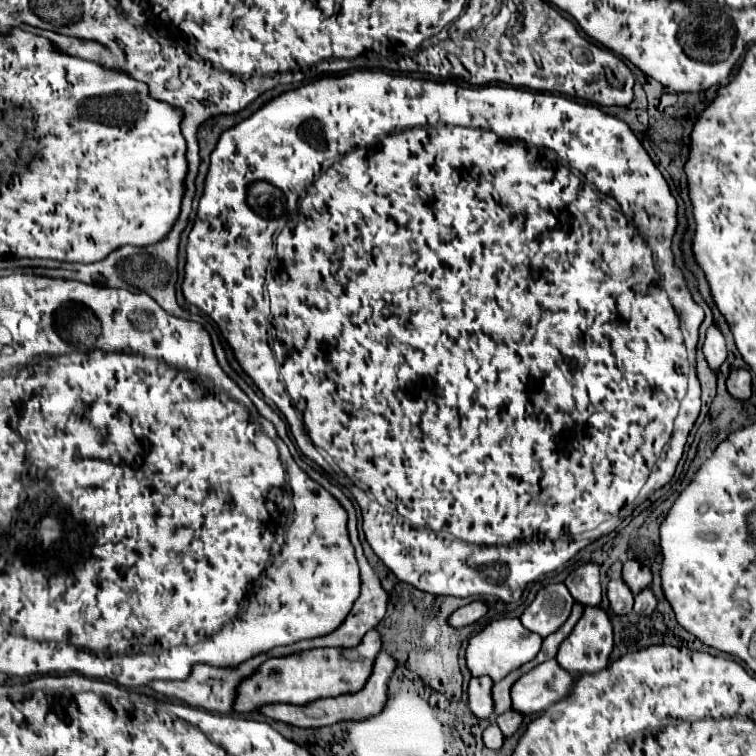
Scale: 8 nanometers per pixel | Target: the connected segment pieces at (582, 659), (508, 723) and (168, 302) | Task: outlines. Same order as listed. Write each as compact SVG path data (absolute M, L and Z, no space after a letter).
M591 607L591 609L583 611L583 617L577 621L571 635L561 643L555 659L557 659L559 667L569 673L595 673L595 671L607 667L607 659L609 659L611 649L613 649L611 621L603 609Z
M507 711L507 713L499 715L495 721L497 721L497 725L499 725L501 733L503 733L505 737L511 737L511 735L519 729L519 725L521 725L523 717L521 717L519 713L515 713L515 711Z
M179 219L175 221L173 229L167 233L167 237L159 243L153 243L153 245L147 245L147 247L133 247L133 245L125 245L121 249L115 249L111 251L103 261L97 261L97 263L91 263L91 265L75 265L71 267L71 263L67 263L67 279L79 279L83 283L93 283L93 285L105 285L105 287L115 287L115 289L129 289L129 291L139 291L139 293L147 293L151 295L167 313L175 315L175 317L183 317L183 319L189 319L189 313L185 313L177 301L175 301L175 283L177 283L177 247L179 247L179 235L181 231L185 229L185 219Z

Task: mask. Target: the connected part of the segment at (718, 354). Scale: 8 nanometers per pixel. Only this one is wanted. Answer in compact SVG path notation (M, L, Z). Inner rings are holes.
M711 325L707 329L707 339L703 343L703 353L711 369L719 369L723 361L727 359L727 347L725 347L725 337L719 331L717 325Z

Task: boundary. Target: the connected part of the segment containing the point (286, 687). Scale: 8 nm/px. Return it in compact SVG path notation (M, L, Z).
M371 629L365 633L363 641L357 647L339 649L339 647L317 647L299 651L287 657L271 657L259 665L255 673L245 677L237 685L233 711L247 713L259 709L265 703L291 703L291 705L307 705L315 699L333 697L339 693L351 693L363 687L363 681L371 675L371 663L379 653L379 633Z

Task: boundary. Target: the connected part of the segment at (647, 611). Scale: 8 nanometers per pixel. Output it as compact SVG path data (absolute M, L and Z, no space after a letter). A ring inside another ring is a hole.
M645 589L639 595L635 595L635 607L633 607L633 611L637 615L651 615L653 609L655 609L655 605L657 605L655 595L649 589Z

